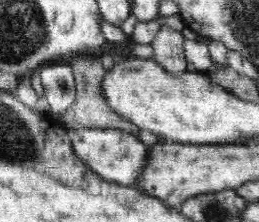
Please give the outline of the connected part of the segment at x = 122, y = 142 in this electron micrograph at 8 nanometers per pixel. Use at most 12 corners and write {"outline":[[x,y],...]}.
{"outline":[[121,129],[69,131],[101,179],[136,188],[148,147]]}

